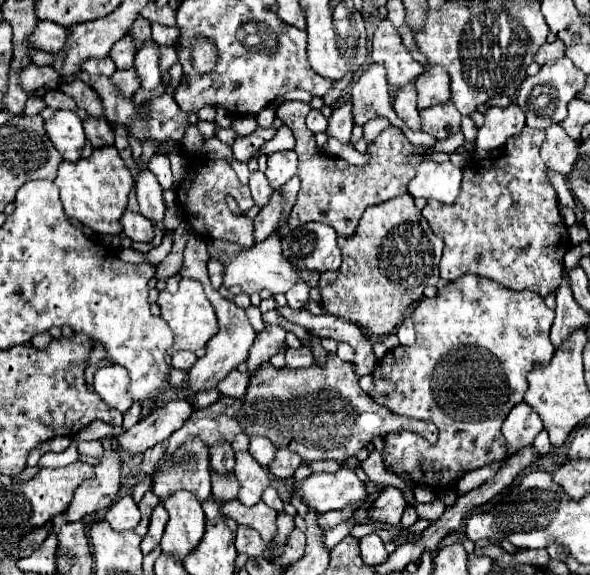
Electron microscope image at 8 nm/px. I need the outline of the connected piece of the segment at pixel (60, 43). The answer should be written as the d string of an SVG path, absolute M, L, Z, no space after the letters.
M40 21L36 33L32 33L32 47L42 51L60 51L64 47L68 31L52 21Z

